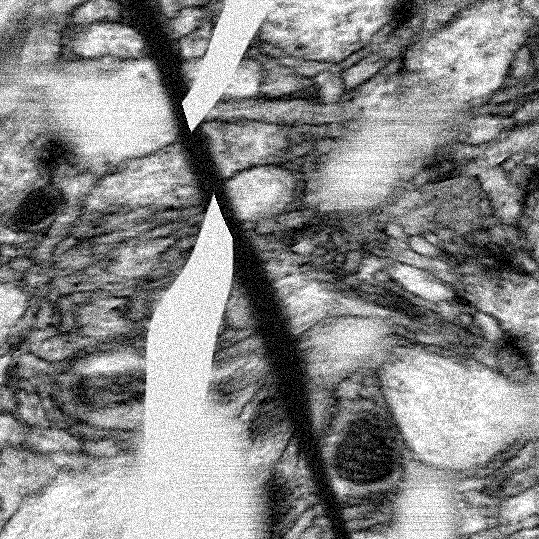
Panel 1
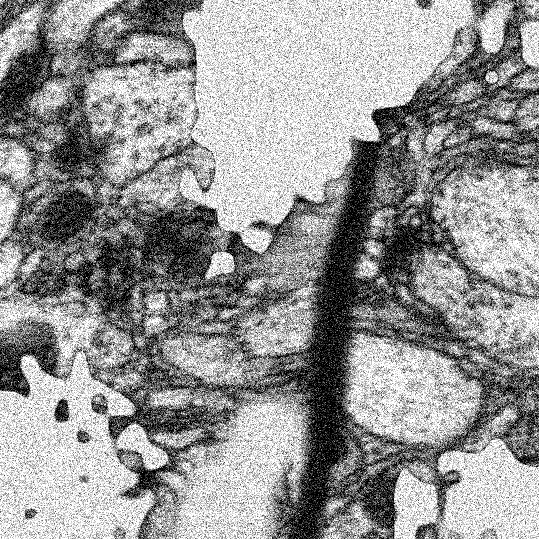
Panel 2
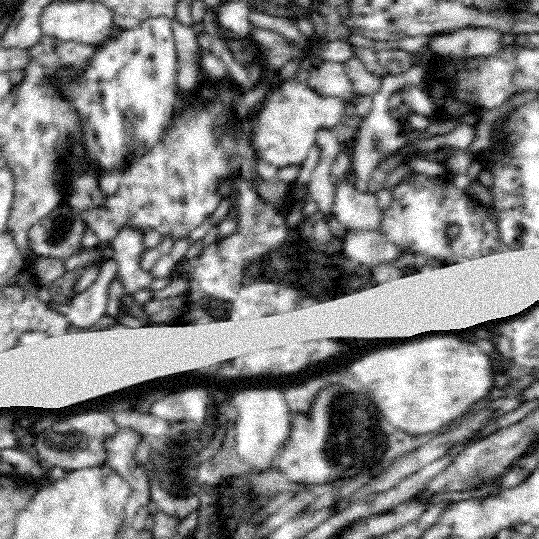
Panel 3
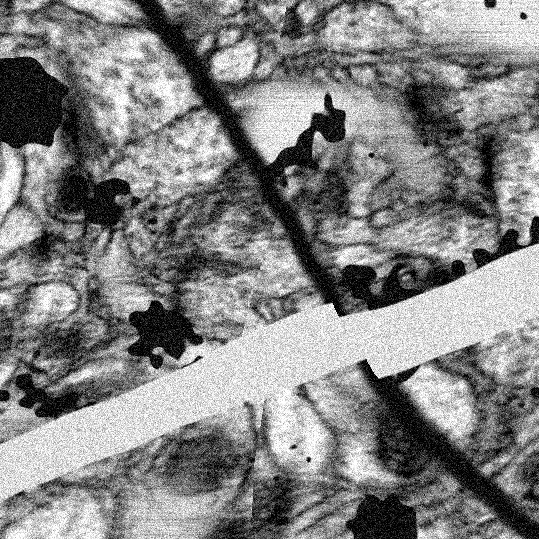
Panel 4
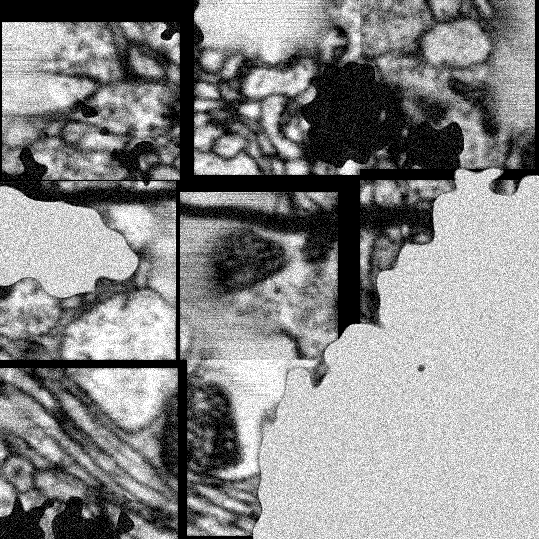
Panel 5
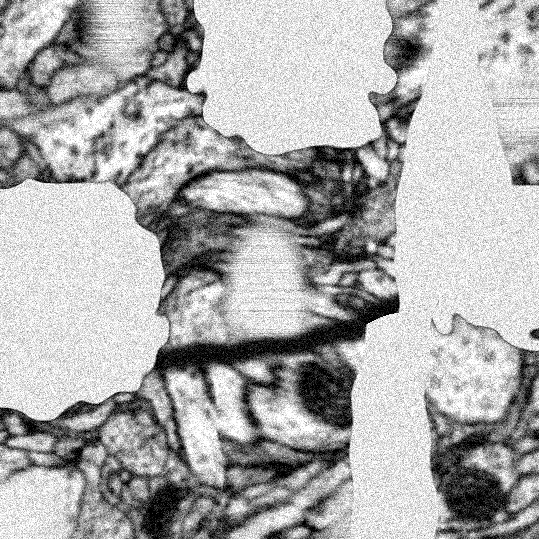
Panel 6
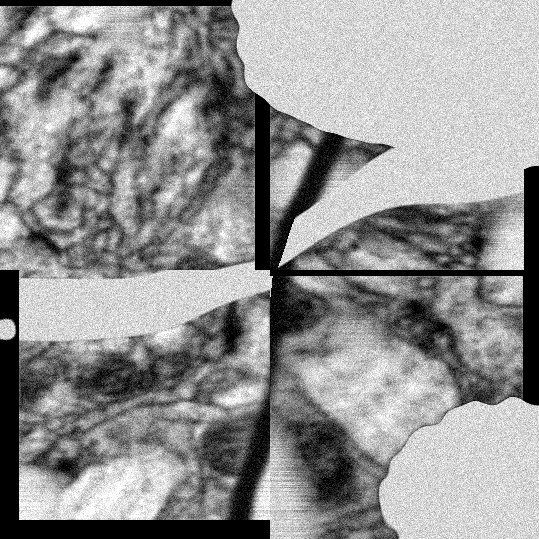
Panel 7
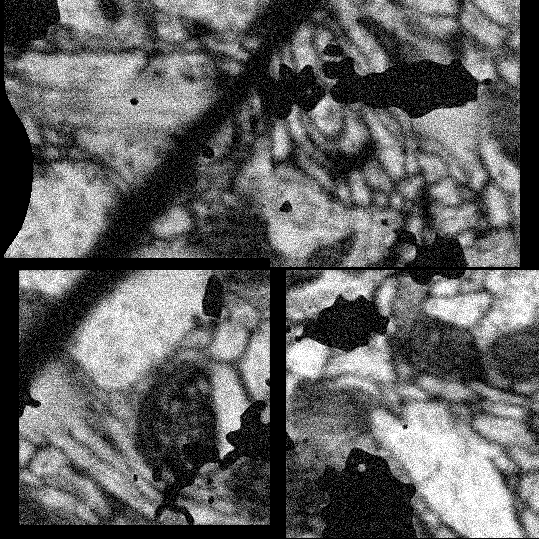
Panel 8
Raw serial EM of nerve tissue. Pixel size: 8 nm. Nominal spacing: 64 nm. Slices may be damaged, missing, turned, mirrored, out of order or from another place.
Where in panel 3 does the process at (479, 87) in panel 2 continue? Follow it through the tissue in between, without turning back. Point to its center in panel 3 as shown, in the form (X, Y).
(459, 43)

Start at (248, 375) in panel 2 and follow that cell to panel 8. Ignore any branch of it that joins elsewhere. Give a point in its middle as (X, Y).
(464, 311)

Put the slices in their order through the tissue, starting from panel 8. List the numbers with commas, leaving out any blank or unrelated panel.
8, 5, 7, 3, 4, 1, 6, 2

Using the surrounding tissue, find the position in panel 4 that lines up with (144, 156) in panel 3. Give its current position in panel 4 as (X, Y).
(151, 133)

